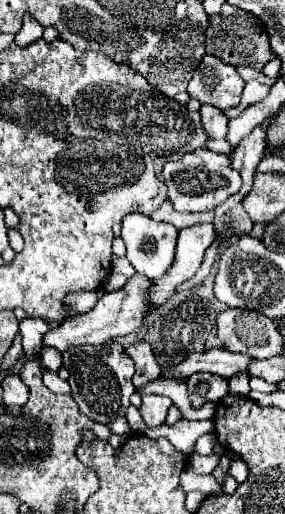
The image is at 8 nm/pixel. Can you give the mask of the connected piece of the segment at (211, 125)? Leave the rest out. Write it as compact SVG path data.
M213 105L201 107L201 125L211 139L225 139L227 135L227 117Z

